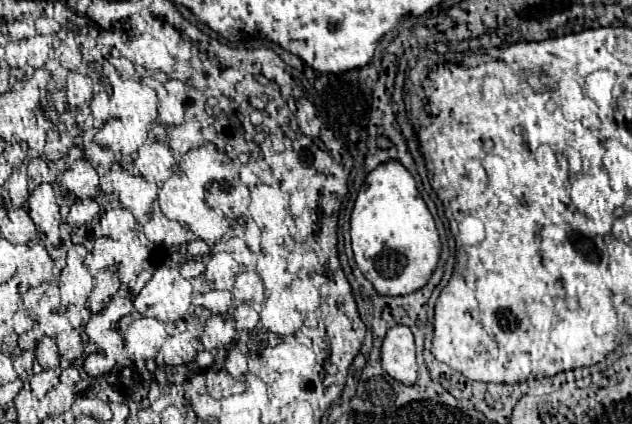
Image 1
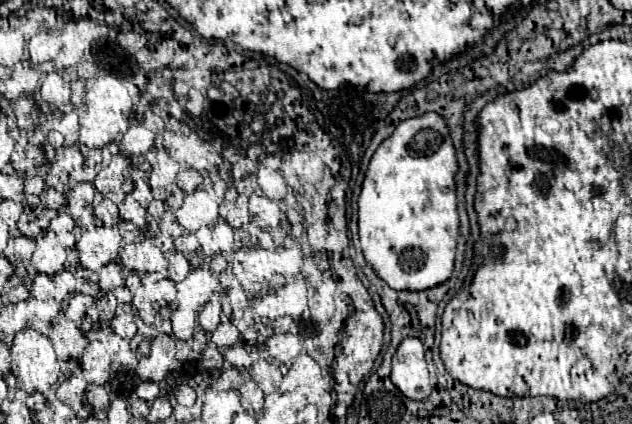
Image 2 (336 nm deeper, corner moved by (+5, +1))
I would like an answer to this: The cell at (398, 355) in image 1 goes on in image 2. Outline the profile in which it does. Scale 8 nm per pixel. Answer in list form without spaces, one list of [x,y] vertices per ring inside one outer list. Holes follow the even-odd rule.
[[[407,338],[397,348],[391,382],[411,400],[425,400],[431,394],[429,370],[419,338]]]

